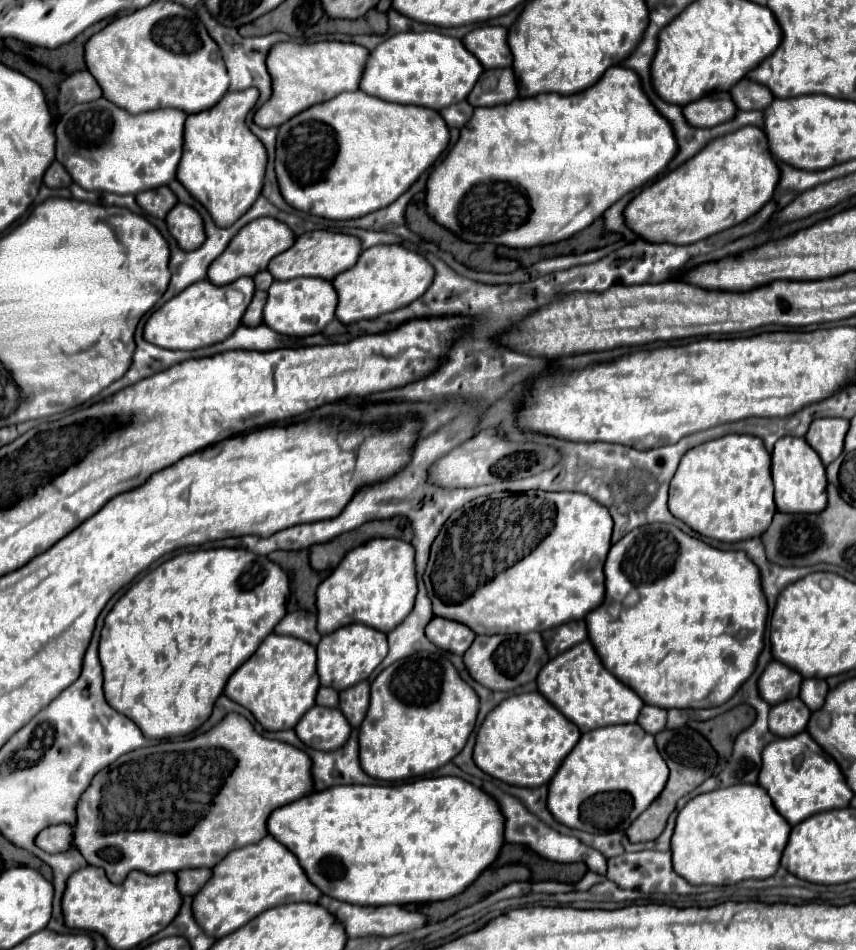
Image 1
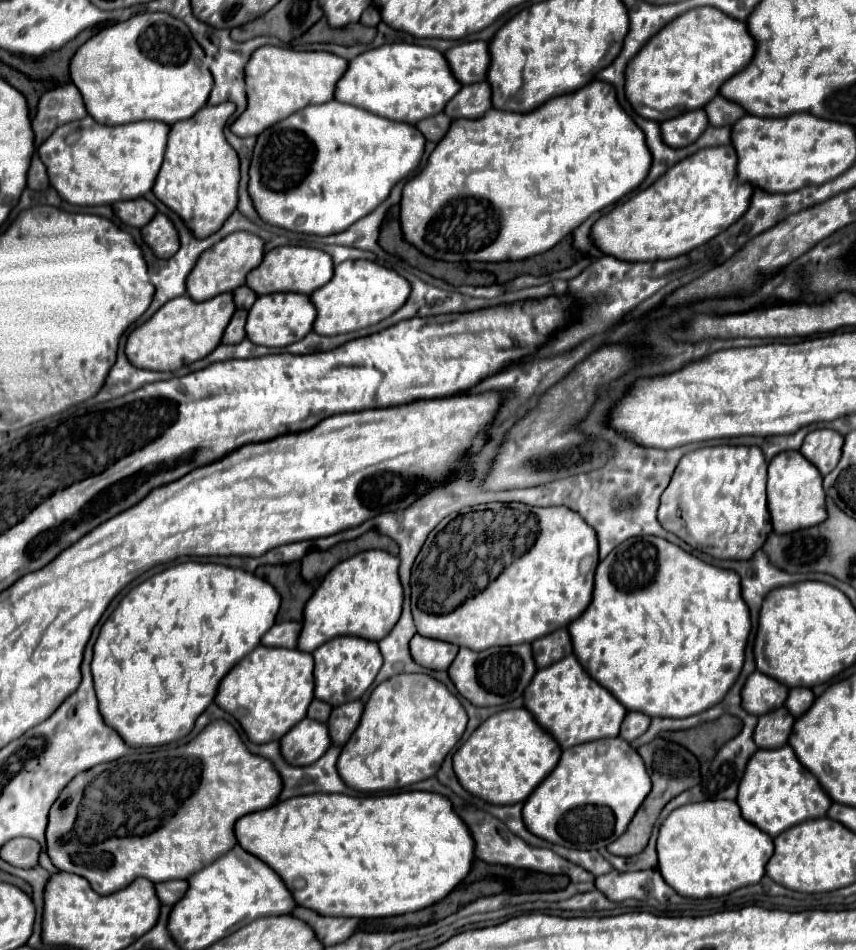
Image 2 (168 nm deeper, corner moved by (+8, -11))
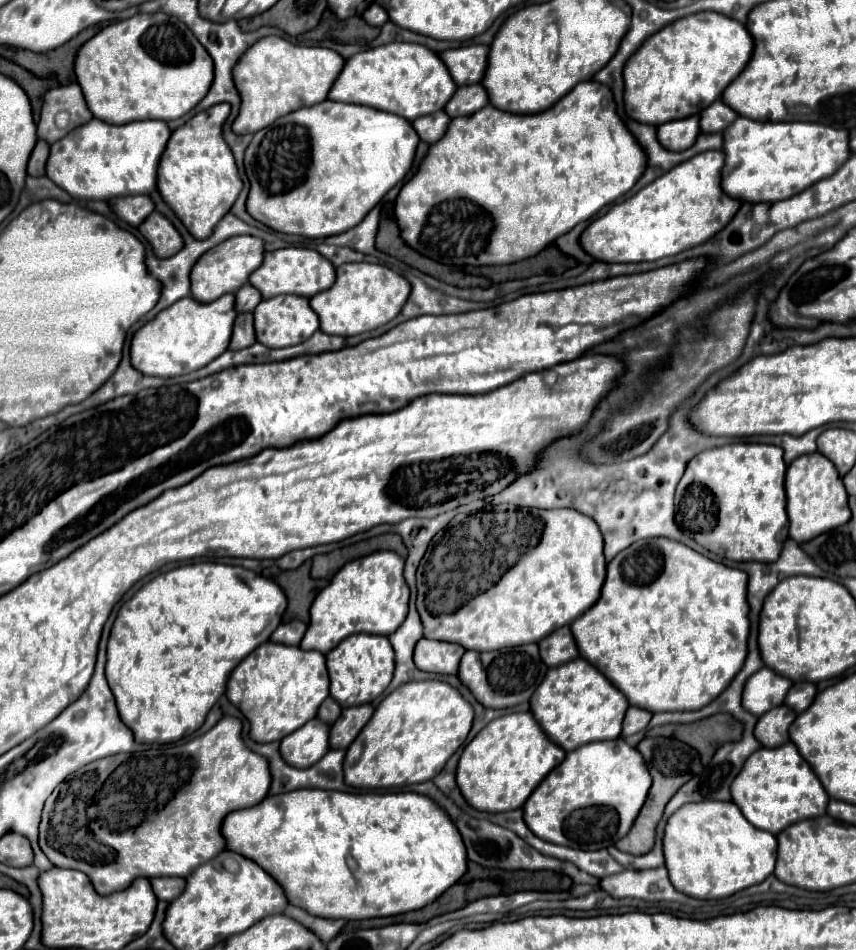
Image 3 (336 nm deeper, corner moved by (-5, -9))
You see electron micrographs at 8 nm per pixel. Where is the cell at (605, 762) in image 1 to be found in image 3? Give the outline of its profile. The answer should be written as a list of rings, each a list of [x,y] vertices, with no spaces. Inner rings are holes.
[[[623,739],[587,743],[567,753],[563,765],[555,767],[539,783],[539,789],[535,789],[529,801],[521,807],[523,819],[527,821],[531,833],[555,845],[567,845],[577,849],[605,849],[609,845],[615,845],[629,833],[639,809],[645,803],[649,787],[651,787],[651,775],[647,773],[643,757],[635,747],[629,747]]]

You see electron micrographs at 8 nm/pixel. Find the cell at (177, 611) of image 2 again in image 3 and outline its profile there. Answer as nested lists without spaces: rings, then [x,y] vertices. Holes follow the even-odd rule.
[[[193,563],[193,565],[177,567],[177,569],[171,569],[167,573],[161,573],[157,577],[153,577],[145,587],[141,587],[119,609],[119,615],[117,615],[117,619],[115,619],[115,623],[111,627],[111,635],[109,635],[109,643],[107,643],[107,681],[109,681],[109,687],[111,687],[113,695],[115,695],[121,721],[133,731],[135,741],[137,743],[159,743],[159,745],[163,745],[163,743],[175,743],[175,741],[195,733],[203,725],[205,715],[209,713],[209,709],[225,693],[225,685],[227,685],[229,673],[251,651],[255,651],[261,643],[269,641],[271,633],[281,623],[281,617],[283,617],[285,609],[287,609],[287,597],[285,597],[285,593],[281,591],[281,587],[275,581],[265,579],[263,575],[257,575],[255,571],[249,571],[249,569],[243,569],[243,567],[235,567],[235,565],[223,565],[223,563]]]

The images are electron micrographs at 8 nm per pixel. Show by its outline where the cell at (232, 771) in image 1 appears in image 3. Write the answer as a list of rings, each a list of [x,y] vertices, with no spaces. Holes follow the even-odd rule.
[[[221,717],[213,729],[209,729],[207,733],[197,735],[185,743],[151,747],[151,749],[139,751],[139,753],[119,753],[119,755],[103,757],[103,759],[83,765],[79,771],[75,771],[71,777],[67,777],[67,781],[57,785],[53,789],[51,797],[47,797],[43,813],[41,813],[41,823],[39,823],[39,847],[47,855],[47,859],[51,863],[55,863],[57,867],[77,869],[77,871],[87,873],[89,881],[93,883],[93,887],[99,895],[111,895],[115,891],[123,891],[137,877],[147,879],[151,879],[151,877],[185,878],[195,867],[211,861],[215,855],[219,855],[225,849],[225,839],[221,835],[221,823],[223,823],[225,815],[231,811],[237,811],[237,809],[253,807],[259,801],[263,801],[269,785],[271,785],[271,773],[267,771],[267,759],[259,757],[257,753],[253,753],[245,747],[245,743],[241,739],[241,721],[237,717]]]

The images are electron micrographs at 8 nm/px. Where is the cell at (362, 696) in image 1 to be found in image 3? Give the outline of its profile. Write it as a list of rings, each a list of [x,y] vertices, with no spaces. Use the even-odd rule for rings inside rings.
[[[359,705],[343,709],[339,721],[333,723],[329,733],[329,747],[331,749],[347,749],[351,741],[359,735],[359,731],[365,727],[365,723],[373,715],[373,705]]]

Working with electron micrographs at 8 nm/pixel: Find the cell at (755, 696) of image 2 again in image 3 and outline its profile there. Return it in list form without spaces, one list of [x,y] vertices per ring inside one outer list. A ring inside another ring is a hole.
[[[763,667],[759,669],[759,673],[753,673],[747,679],[747,685],[743,689],[743,707],[759,717],[761,713],[767,713],[771,707],[781,705],[789,687],[789,679],[779,677],[775,671]]]

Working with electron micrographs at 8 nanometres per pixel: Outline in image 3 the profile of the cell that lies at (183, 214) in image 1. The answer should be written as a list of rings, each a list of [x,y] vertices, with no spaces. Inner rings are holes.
[[[153,211],[139,225],[139,231],[151,243],[153,253],[157,257],[171,257],[183,247],[181,235],[177,233],[177,229],[159,211]]]

